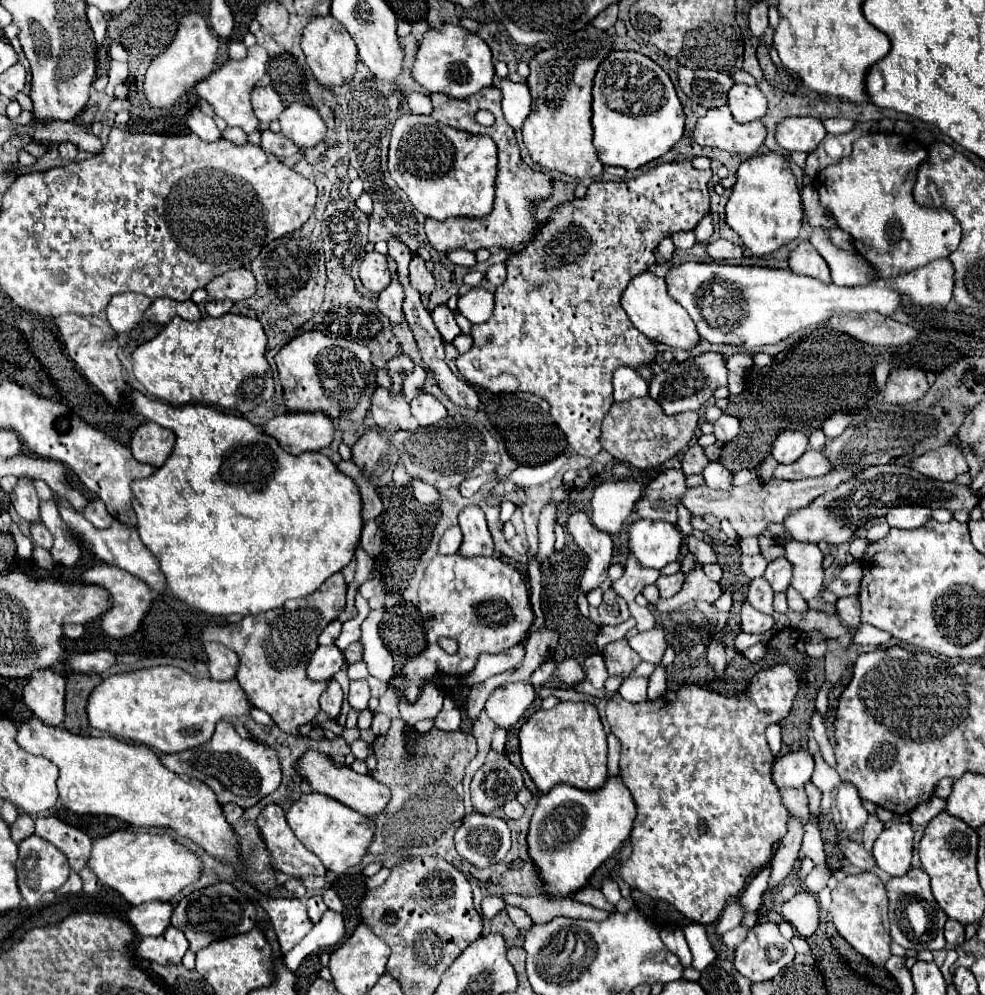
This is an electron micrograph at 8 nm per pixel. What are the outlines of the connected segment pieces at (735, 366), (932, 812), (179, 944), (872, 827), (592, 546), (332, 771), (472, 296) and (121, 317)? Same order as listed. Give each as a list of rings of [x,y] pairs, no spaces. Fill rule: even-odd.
[[[736,354],[727,359],[727,369],[737,373],[746,373],[753,366],[753,360],[748,354]]]
[[[933,795],[933,799],[929,799],[929,803],[921,803],[917,809],[911,811],[911,823],[927,825],[933,817],[937,817],[943,811],[945,811],[945,799],[939,799],[937,795]]]
[[[169,927],[163,935],[159,937],[145,937],[137,945],[137,955],[145,961],[155,961],[159,965],[179,965],[185,951],[189,949],[189,941],[185,935]]]
[[[871,815],[871,817],[867,819],[867,823],[865,823],[865,827],[863,827],[863,847],[865,847],[867,851],[871,851],[875,839],[879,837],[879,833],[881,833],[883,829],[885,829],[885,825],[883,825],[875,815]]]
[[[579,511],[569,517],[569,533],[575,543],[587,553],[589,563],[581,579],[581,589],[587,593],[607,579],[607,569],[611,567],[611,553],[613,543],[605,531],[599,531],[591,525],[587,514]]]
[[[307,751],[299,763],[297,763],[297,769],[299,773],[303,775],[303,779],[307,779],[311,783],[311,789],[313,791],[319,791],[319,793],[325,793],[337,801],[341,801],[343,805],[367,815],[367,817],[373,817],[373,815],[379,815],[389,799],[391,799],[391,791],[389,787],[385,787],[383,783],[379,783],[377,779],[373,779],[369,773],[367,775],[359,775],[355,773],[351,767],[347,765],[339,765],[339,763],[333,763],[327,755],[319,753],[319,751]]]
[[[473,287],[459,297],[459,313],[471,323],[485,323],[493,313],[493,293]]]
[[[121,293],[115,295],[107,307],[107,319],[117,333],[125,333],[133,329],[133,325],[141,319],[147,307],[153,303],[147,295],[141,293]]]

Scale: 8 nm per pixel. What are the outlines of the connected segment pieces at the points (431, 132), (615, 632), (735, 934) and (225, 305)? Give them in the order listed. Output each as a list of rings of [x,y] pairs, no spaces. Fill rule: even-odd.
[[[403,115],[397,119],[391,133],[389,147],[389,173],[397,185],[409,195],[411,203],[425,217],[443,221],[449,217],[485,217],[491,213],[495,199],[497,177],[497,147],[489,135],[471,135],[437,123],[431,115]]]
[[[629,617],[625,623],[621,623],[621,625],[617,625],[617,627],[603,627],[601,631],[599,631],[599,635],[597,635],[597,647],[599,649],[603,649],[607,643],[611,643],[611,641],[617,641],[617,639],[623,639],[625,637],[625,633],[631,629],[631,627],[636,626],[636,621],[633,617]]]
[[[737,925],[733,931],[727,931],[727,933],[723,935],[723,941],[725,941],[725,945],[727,945],[729,949],[735,949],[735,947],[745,939],[747,933],[749,933],[749,927]]]
[[[225,299],[225,301],[207,301],[205,311],[207,311],[207,315],[211,315],[211,317],[219,317],[219,315],[223,315],[223,313],[230,312],[232,305],[233,301],[229,299]]]

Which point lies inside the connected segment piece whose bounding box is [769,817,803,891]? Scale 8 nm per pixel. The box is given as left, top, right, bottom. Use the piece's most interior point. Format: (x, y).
(782, 862)

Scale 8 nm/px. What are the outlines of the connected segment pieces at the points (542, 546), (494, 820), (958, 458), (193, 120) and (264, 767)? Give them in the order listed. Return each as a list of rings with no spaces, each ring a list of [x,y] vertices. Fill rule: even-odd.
[[[547,501],[541,515],[539,515],[539,549],[537,549],[537,563],[543,563],[553,553],[555,543],[555,519],[557,519],[557,503]]]
[[[467,815],[455,831],[457,853],[479,869],[499,863],[509,847],[509,827],[503,819],[493,815]]]
[[[953,443],[933,449],[929,453],[923,453],[921,457],[911,461],[911,467],[921,475],[937,481],[955,481],[957,475],[969,471],[963,451]]]
[[[193,109],[193,111],[187,115],[187,125],[189,125],[189,129],[191,129],[195,135],[199,135],[203,141],[215,141],[215,139],[221,137],[221,131],[217,129],[215,121],[213,121],[209,115],[205,115],[203,111],[199,111],[199,109]]]
[[[227,719],[217,723],[215,733],[207,743],[173,755],[161,755],[161,763],[175,773],[185,773],[209,785],[219,803],[235,803],[241,809],[253,807],[259,799],[273,793],[281,783],[281,763],[275,749],[255,739],[239,737]]]

